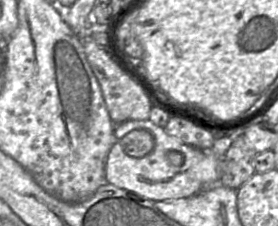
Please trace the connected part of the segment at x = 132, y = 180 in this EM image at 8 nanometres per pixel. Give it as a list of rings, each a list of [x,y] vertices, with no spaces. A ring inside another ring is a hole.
[[[150,120],[126,121],[115,125],[115,143],[105,165],[109,184],[158,202],[188,198],[200,191],[222,186],[222,160],[211,149],[200,150],[168,135]]]

